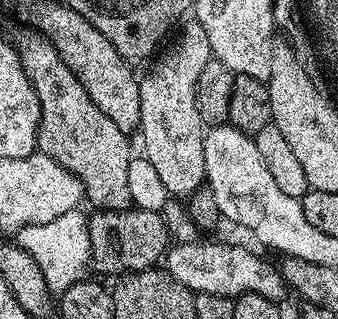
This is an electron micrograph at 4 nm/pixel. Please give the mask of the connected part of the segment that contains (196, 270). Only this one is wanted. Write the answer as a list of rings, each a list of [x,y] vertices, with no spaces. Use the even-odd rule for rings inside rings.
[[[205,242],[171,245],[164,255],[164,269],[180,284],[184,284],[195,294],[259,294],[276,303],[283,301],[288,287],[281,273],[274,270],[258,254],[245,250],[242,246],[225,246],[222,242]]]

